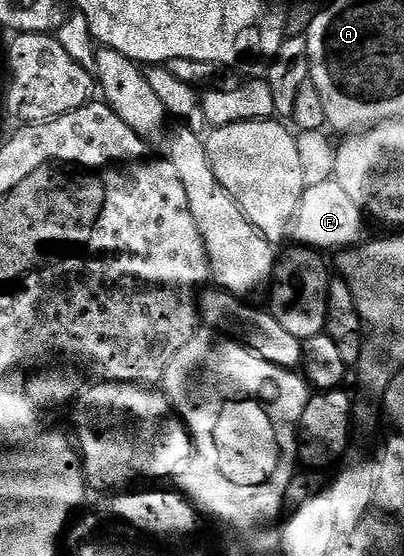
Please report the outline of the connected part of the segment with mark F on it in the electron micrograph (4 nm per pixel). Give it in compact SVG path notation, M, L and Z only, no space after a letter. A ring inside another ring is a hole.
M327 177L320 183L312 182L303 190L295 219L291 222L289 235L296 244L305 247L350 249L364 238L363 230L367 227L366 222L368 223L365 212L357 201L353 201L353 197L349 197L345 189L341 189L341 185L335 178Z

